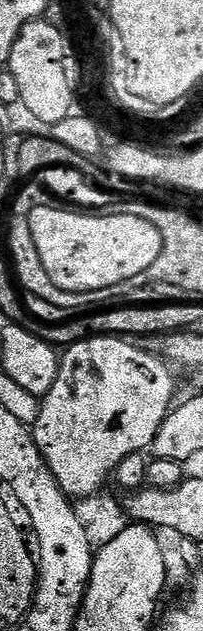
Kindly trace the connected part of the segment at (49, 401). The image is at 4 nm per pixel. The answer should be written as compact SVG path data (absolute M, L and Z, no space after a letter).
M92 335L71 344L62 352L53 389L42 396L39 416L33 424L35 444L57 485L72 500L100 494L125 457L146 452L154 444L167 412L176 402L176 372L164 359L135 343L138 342L118 335Z

